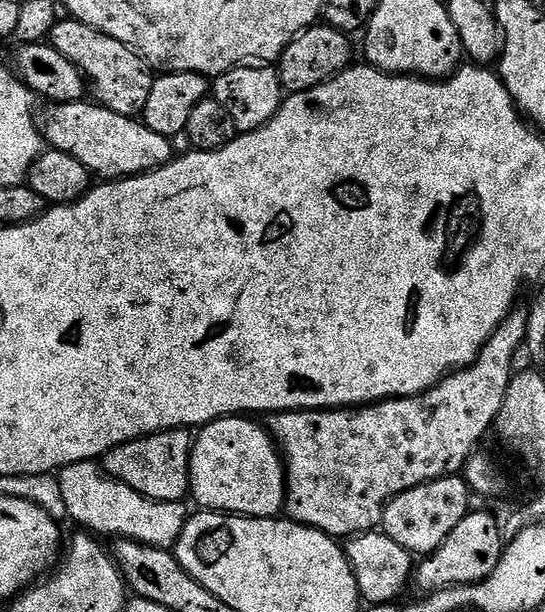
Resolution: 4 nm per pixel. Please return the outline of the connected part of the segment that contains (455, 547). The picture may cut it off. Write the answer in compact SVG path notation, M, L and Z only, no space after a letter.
M468 512L467 517L461 519L461 523L457 523L457 527L453 527L449 539L445 539L445 543L441 543L441 547L437 551L426 554L420 560L423 561L420 565L418 562L413 573L414 584L419 584L423 588L424 594L458 585L477 585L480 581L493 575L504 548L505 540L494 512Z

